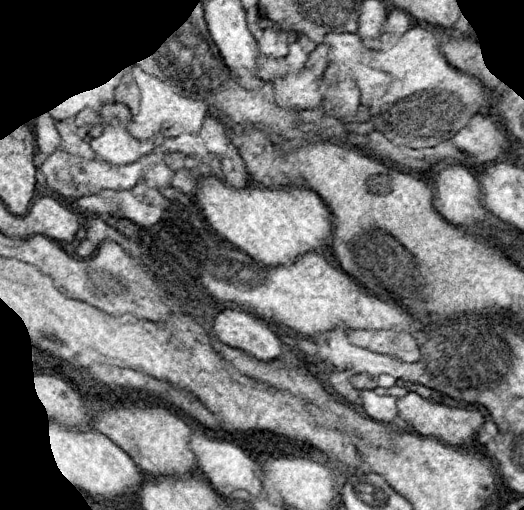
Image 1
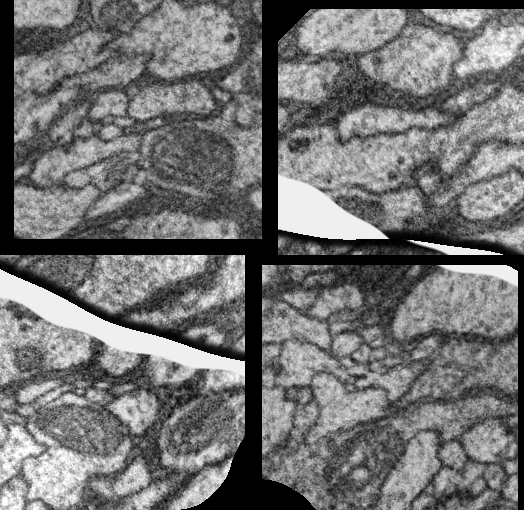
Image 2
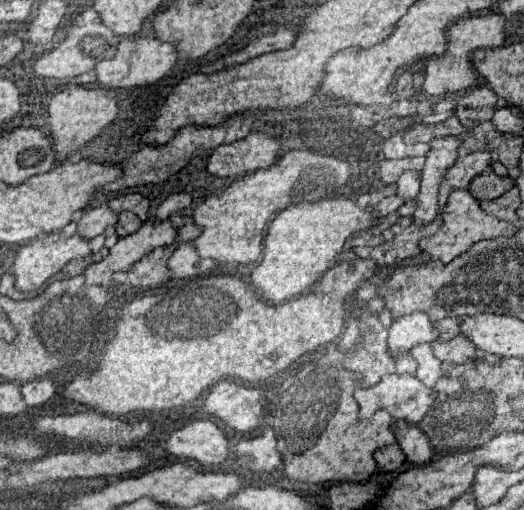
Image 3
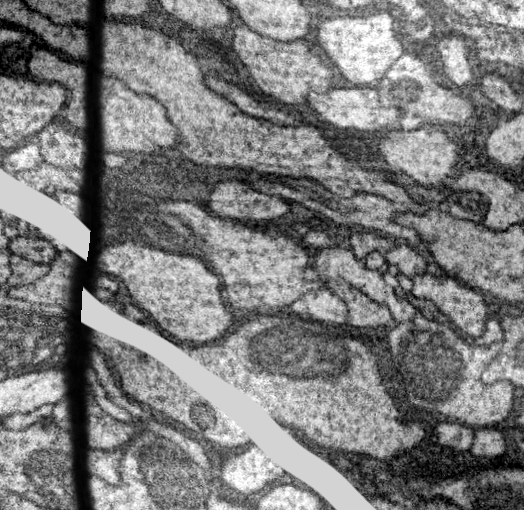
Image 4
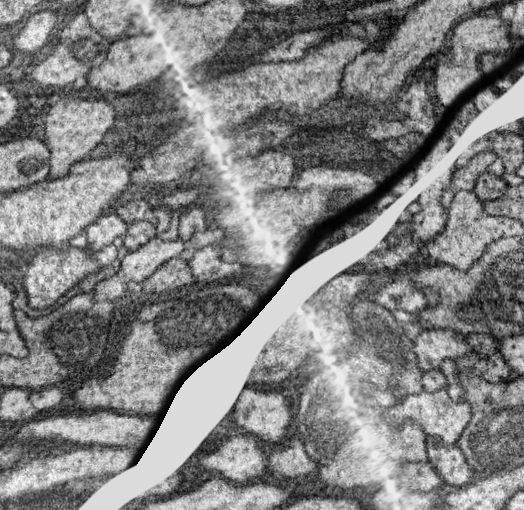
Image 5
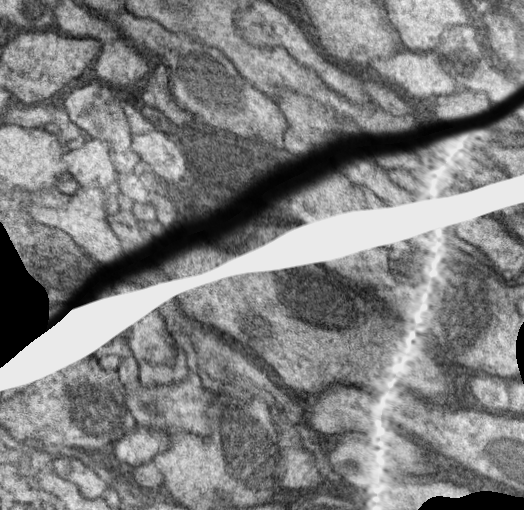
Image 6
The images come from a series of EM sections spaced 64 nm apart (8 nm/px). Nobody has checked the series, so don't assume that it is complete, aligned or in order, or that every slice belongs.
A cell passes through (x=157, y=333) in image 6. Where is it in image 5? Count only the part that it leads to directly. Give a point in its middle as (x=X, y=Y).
(x=434, y=346)

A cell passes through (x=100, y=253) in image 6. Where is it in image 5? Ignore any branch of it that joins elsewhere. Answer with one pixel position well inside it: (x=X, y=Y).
(x=469, y=229)

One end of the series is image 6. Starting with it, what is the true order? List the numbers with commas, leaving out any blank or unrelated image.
6, 2, 1, 4, 3, 5

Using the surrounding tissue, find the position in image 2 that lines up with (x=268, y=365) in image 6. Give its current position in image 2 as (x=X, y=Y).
(x=52, y=372)

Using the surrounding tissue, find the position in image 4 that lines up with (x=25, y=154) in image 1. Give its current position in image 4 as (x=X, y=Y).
(x=19, y=130)

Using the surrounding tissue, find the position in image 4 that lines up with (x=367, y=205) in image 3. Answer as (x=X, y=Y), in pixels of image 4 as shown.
(x=108, y=247)

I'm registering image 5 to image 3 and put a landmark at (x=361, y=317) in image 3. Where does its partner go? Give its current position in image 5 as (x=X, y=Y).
(x=379, y=332)

